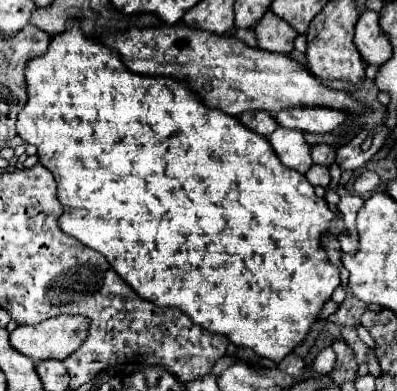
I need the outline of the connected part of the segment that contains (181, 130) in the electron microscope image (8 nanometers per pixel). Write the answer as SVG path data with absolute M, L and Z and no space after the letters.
M75 21L69 23L65 33L51 39L49 51L45 55L29 61L25 73L29 101L19 113L17 135L25 143L37 147L39 163L47 167L57 181L57 197L63 205L63 213L59 217L61 231L99 251L111 263L117 275L143 299L159 307L177 307L203 329L227 335L233 345L249 347L259 357L271 359L275 363L293 353L293 349L305 341L311 325L319 319L325 301L331 299L331 293L341 283L339 269L329 263L329 257L321 245L321 237L335 229L335 211L329 209L323 197L317 197L315 187L307 181L307 177L295 169L285 167L263 135L255 135L251 129L247 131L247 127L243 127L237 117L225 115L219 109L209 109L183 81L175 81L171 77L137 75L129 71L119 59L117 51L87 39Z

